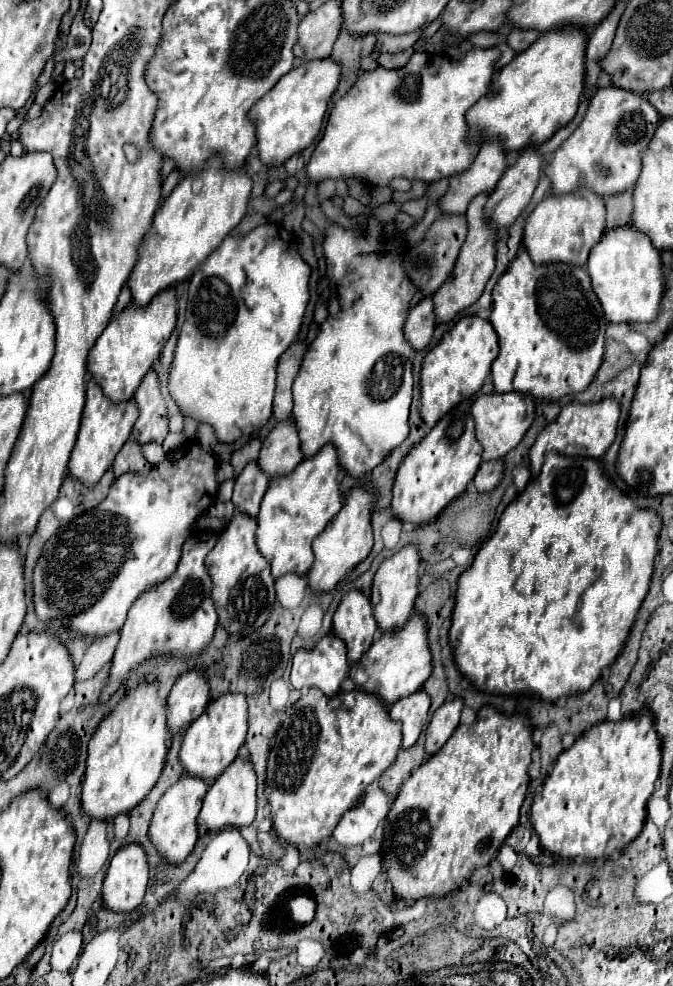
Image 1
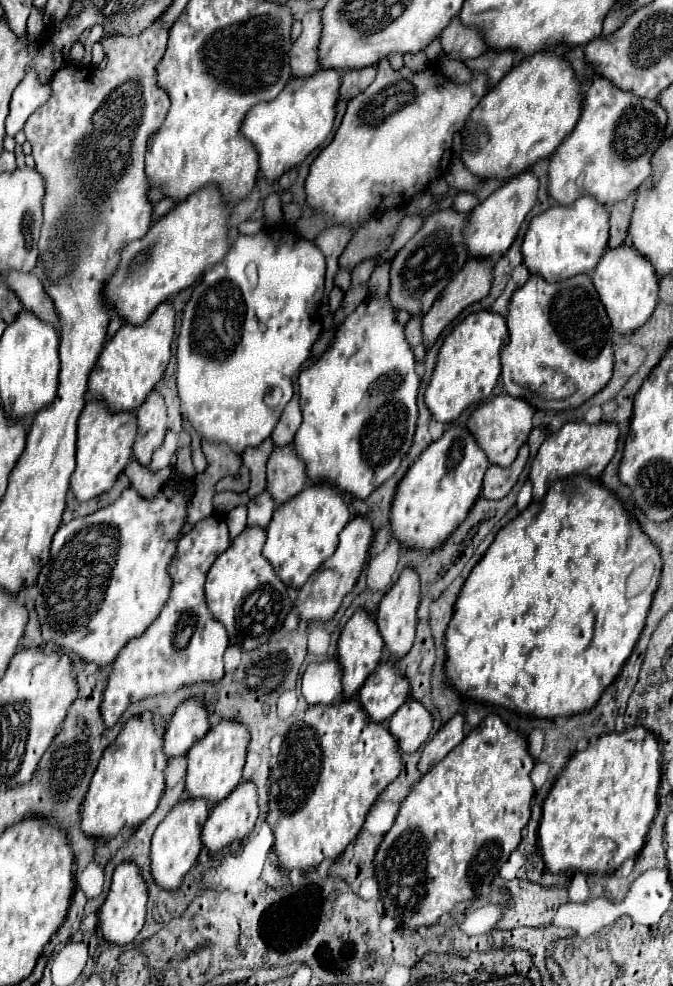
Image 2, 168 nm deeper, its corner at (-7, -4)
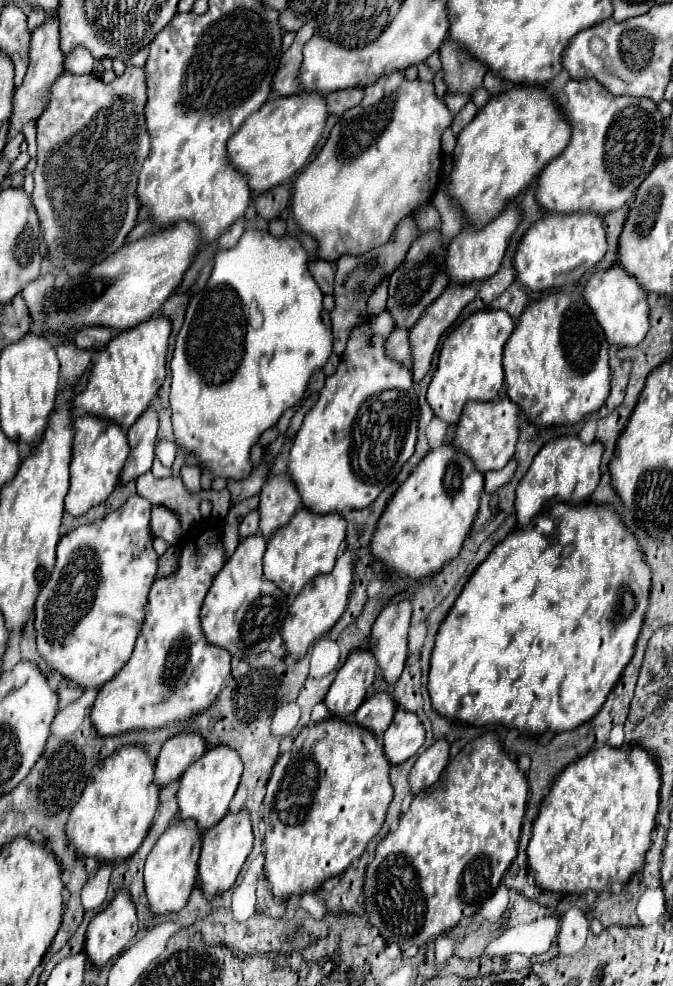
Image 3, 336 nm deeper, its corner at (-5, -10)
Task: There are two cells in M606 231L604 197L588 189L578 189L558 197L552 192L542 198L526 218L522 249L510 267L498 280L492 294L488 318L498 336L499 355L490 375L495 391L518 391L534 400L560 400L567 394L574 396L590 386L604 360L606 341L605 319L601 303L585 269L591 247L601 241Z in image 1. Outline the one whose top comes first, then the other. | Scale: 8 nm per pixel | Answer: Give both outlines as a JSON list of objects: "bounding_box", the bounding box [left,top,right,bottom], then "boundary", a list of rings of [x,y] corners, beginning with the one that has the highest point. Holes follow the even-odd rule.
[{"bounding_box":[522,189,606,267],"boundary":[[[578,189],[558,197],[552,192],[542,198],[526,218],[522,247],[536,265],[549,263],[586,267],[591,247],[601,241],[606,231],[604,197],[588,189]]]},{"bounding_box":[488,248,605,400],"boundary":[[[524,248],[498,280],[488,318],[498,336],[499,355],[490,375],[495,391],[518,391],[534,400],[560,400],[590,386],[604,360],[605,319],[584,267],[536,265]]]}]

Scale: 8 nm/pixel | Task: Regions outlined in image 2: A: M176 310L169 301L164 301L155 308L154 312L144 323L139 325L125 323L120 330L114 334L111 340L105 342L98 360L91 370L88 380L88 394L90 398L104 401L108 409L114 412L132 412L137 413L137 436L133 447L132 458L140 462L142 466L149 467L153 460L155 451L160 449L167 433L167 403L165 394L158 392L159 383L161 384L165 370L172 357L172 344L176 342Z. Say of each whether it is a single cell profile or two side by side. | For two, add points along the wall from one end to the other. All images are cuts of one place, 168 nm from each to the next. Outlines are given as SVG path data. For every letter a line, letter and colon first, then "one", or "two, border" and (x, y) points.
A: two, border (157, 388), (145, 398), (136, 411)

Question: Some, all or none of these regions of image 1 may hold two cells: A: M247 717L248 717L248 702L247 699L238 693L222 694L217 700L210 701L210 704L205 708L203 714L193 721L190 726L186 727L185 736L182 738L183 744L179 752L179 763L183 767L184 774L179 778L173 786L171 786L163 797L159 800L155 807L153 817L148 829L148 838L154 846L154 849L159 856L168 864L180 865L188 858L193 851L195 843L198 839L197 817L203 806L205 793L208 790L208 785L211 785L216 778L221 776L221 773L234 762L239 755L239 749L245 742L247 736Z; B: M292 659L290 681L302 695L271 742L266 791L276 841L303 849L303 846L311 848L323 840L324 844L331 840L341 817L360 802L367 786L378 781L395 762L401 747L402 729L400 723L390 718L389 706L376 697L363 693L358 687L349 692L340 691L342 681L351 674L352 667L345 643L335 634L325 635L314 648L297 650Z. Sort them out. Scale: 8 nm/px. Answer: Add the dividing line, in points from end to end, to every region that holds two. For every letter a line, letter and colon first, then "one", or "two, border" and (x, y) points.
A: two, border (184, 773), (199, 777), (208, 784)
B: two, border (339, 691), (333, 694), (325, 694), (318, 688), (309, 688), (302, 693)

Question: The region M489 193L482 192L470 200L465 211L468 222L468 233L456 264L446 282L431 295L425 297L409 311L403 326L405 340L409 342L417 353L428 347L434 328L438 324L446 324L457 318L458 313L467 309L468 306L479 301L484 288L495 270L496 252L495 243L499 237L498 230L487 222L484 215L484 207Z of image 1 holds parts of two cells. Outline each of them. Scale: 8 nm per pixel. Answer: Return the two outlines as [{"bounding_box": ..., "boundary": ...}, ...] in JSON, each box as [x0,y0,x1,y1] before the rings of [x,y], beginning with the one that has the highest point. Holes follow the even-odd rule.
[{"bounding_box":[431,192,499,325],"boundary":[[[482,192],[470,200],[464,214],[468,222],[468,233],[459,251],[459,257],[449,278],[431,295],[436,325],[450,322],[457,318],[458,313],[478,302],[488,279],[491,278],[491,274],[495,270],[495,243],[499,234],[498,230],[487,222],[484,215],[484,207],[488,196],[489,193]]]},{"bounding_box":[403,297,436,353],"boundary":[[[425,297],[409,311],[403,326],[405,340],[417,353],[428,347],[436,327],[433,302]]]}]

